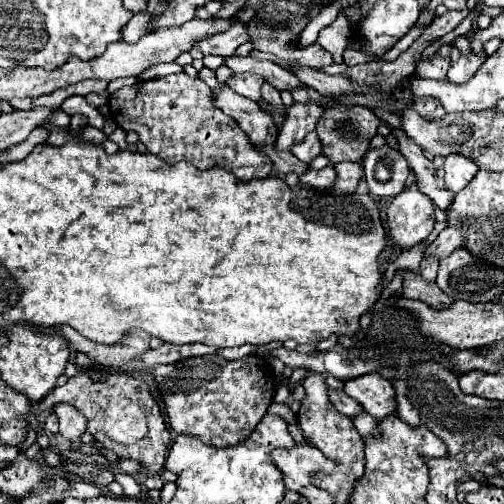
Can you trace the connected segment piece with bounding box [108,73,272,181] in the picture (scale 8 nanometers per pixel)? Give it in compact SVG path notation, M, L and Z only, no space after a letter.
M186 73L150 79L138 85L138 89L136 85L124 87L112 93L108 105L112 119L124 131L136 131L146 149L168 165L186 159L198 169L222 167L242 181L272 175L270 159L252 147L234 119L212 105L212 95L204 81L192 79Z

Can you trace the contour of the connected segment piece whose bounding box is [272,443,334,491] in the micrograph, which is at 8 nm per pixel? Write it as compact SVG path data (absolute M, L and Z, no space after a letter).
M302 443L290 449L274 449L272 461L282 471L286 489L292 489L292 491L298 491L300 487L312 483L312 471L334 469L334 463L326 459L318 449Z

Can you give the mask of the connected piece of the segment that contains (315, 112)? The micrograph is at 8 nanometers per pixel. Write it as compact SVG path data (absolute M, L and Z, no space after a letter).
M294 101L290 107L286 107L288 117L276 137L276 147L280 151L288 151L294 143L302 141L308 131L314 131L322 113L324 109L316 101Z

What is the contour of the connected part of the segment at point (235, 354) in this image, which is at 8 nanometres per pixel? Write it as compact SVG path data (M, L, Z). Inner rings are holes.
M244 344L233 348L223 348L218 351L218 355L222 356L226 360L238 360L244 356L255 354L257 346Z

